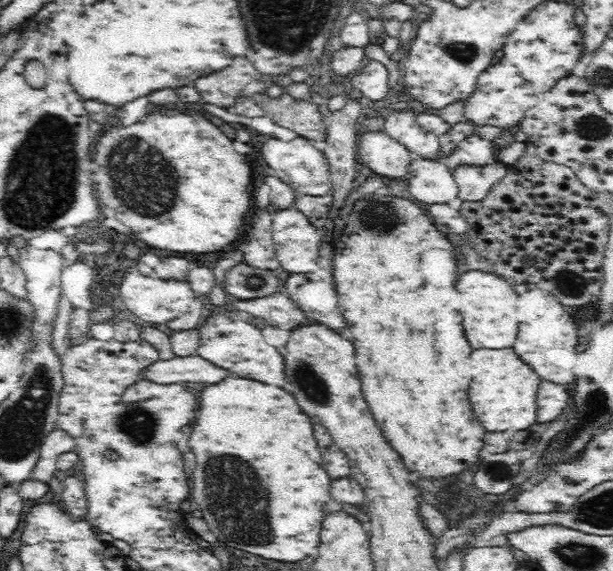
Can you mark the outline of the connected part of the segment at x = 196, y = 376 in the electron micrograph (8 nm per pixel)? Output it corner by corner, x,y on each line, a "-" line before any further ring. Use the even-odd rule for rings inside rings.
198,355
172,356
160,358
139,368
144,379
160,383
207,382
211,383
226,376
229,372
212,366

